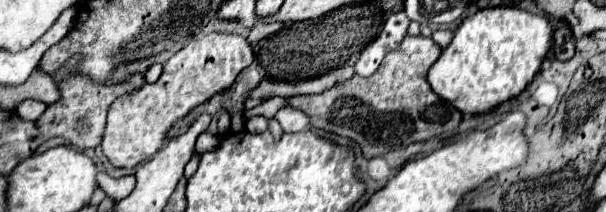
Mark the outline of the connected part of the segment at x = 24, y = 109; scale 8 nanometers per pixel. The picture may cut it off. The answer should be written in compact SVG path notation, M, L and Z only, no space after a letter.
M24 100L18 108L16 108L16 112L20 114L20 118L28 118L28 120L38 120L42 114L44 114L44 110L46 110L48 106L44 104L44 102L36 102L36 100Z

